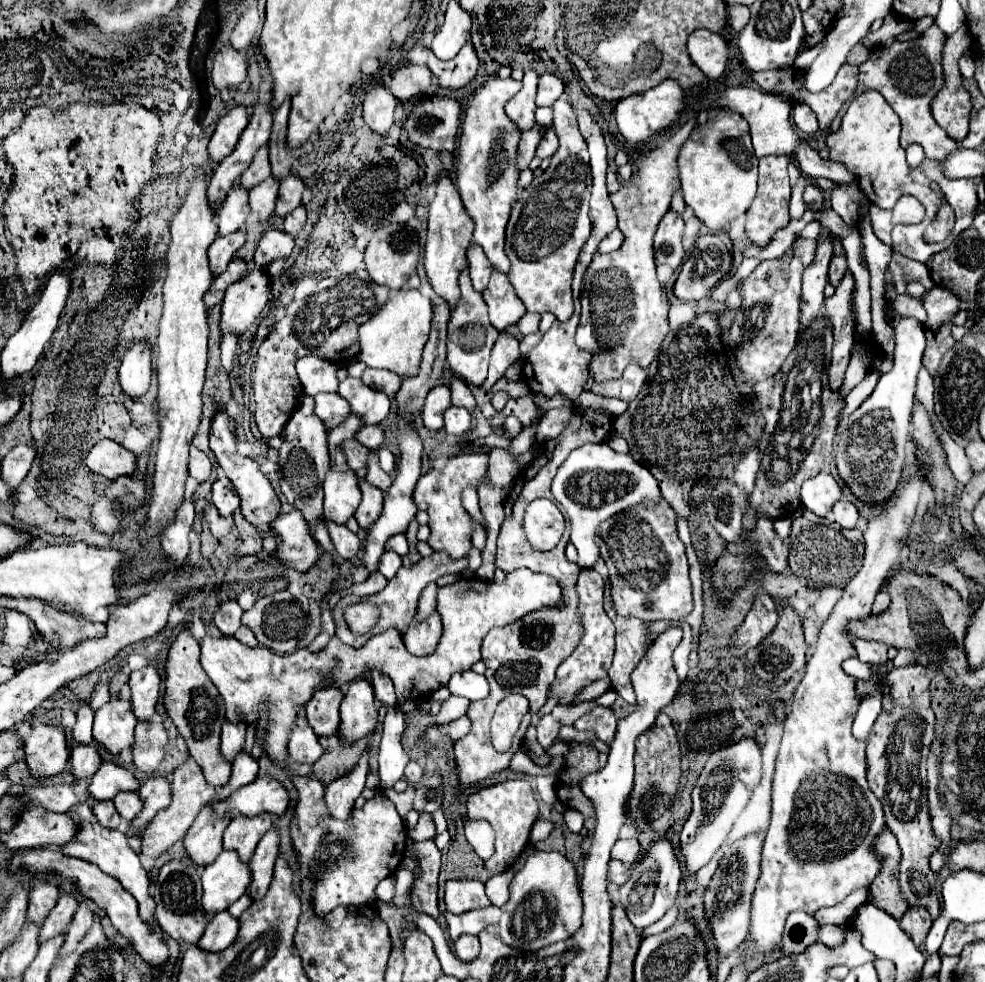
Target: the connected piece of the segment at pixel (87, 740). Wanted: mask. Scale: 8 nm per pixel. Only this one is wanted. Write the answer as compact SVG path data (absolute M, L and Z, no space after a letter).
M88 704L80 706L78 712L76 712L78 720L72 728L72 738L78 742L78 744L92 744L94 738L92 738L92 718L94 718L94 712L90 710Z

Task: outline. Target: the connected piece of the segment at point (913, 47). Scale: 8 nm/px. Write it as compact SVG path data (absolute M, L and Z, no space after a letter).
M932 24L916 40L894 42L890 48L874 48L870 58L860 64L860 82L856 90L856 94L862 94L866 90L880 92L902 122L900 146L908 148L910 144L920 144L926 152L926 158L932 160L942 160L942 156L948 156L950 152L954 152L954 148L958 148L958 144L950 140L946 130L940 128L930 114L930 102L942 88L944 80L940 64L944 42L946 34L936 24Z

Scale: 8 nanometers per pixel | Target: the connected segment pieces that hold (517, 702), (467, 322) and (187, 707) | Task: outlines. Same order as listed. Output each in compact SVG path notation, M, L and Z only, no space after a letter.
M512 694L498 704L496 714L492 718L492 744L498 752L506 752L510 748L512 738L526 710L528 710L526 698L520 694Z
M468 268L460 274L460 290L462 290L462 298L454 308L454 312L450 314L450 322L448 322L448 364L458 376L466 378L476 386L482 386L488 372L490 350L500 332L490 324L486 302L482 300L482 294L478 294L472 288Z
M182 630L168 648L168 658L164 664L166 672L166 692L164 692L164 710L172 718L180 736L186 740L190 756L202 768L204 778L210 786L220 788L230 780L230 764L220 754L220 728L226 720L224 700L214 688L210 678L200 666L200 646L190 630Z

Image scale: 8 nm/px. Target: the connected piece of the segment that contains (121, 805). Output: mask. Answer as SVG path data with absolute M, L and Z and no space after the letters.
M120 792L118 796L114 796L112 802L114 802L120 818L124 818L128 822L132 818L136 818L136 814L142 810L142 800L134 792Z

